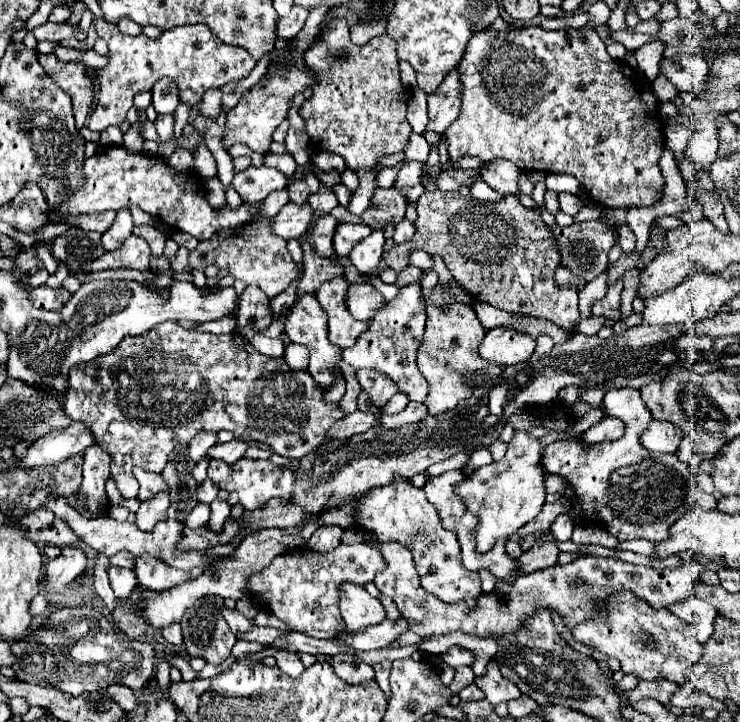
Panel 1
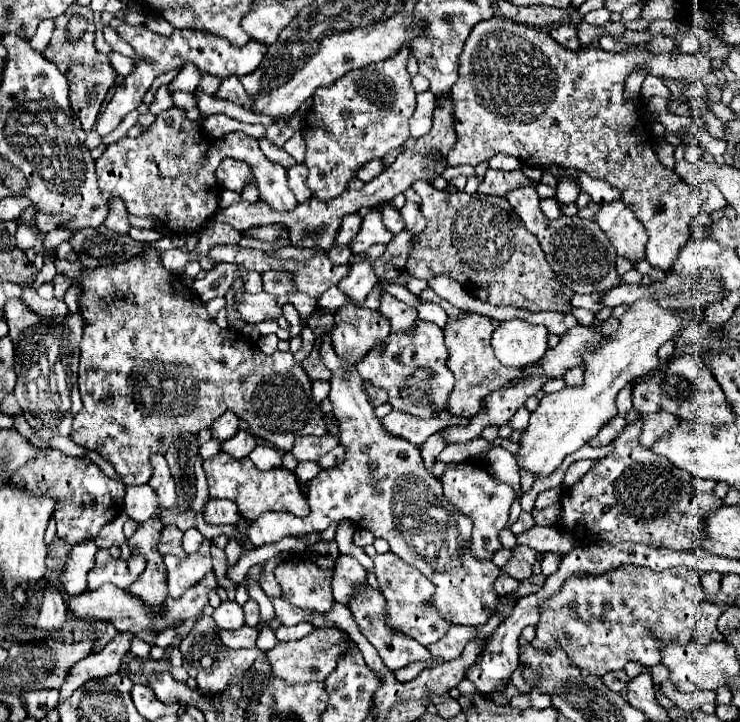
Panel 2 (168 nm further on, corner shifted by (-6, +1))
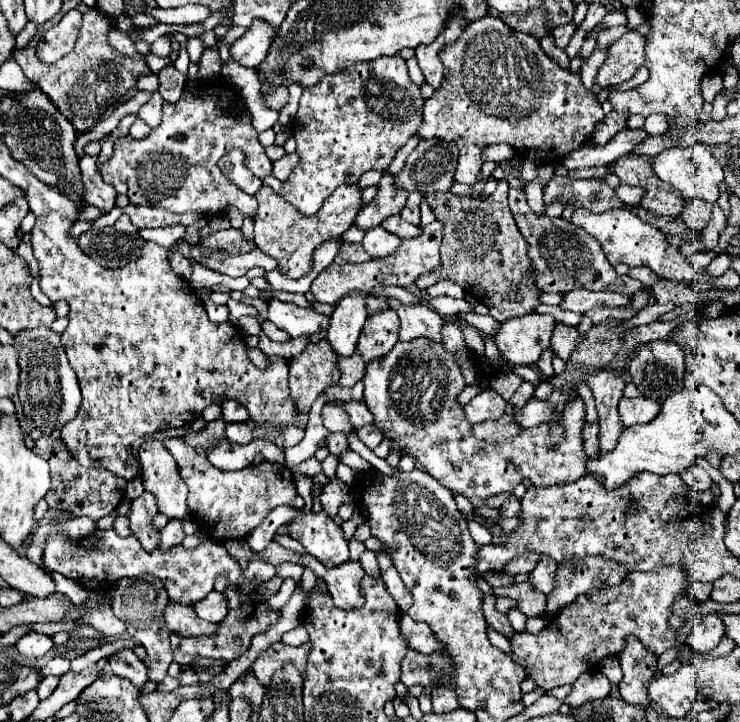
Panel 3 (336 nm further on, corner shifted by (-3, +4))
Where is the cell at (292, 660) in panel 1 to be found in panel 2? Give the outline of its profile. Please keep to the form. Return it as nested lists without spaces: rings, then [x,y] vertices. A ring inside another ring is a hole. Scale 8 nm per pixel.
[[[330,627],[330,629],[314,629],[310,635],[306,635],[300,641],[288,641],[278,643],[274,649],[266,651],[266,659],[272,665],[274,677],[280,677],[288,685],[294,683],[310,683],[310,681],[324,681],[328,673],[336,667],[338,659],[344,653],[344,631]]]

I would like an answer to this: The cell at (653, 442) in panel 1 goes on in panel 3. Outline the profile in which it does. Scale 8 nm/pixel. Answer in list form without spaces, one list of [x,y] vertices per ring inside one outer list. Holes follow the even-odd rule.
[[[621,398],[619,400],[619,414],[625,428],[651,422],[659,414],[659,410],[661,410],[661,404],[647,398]]]

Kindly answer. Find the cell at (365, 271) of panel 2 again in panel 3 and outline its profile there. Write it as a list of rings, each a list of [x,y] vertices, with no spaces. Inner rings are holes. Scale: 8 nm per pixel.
[[[349,292],[337,304],[333,314],[329,316],[329,336],[331,348],[335,354],[349,356],[355,350],[361,328],[367,320],[367,294]]]

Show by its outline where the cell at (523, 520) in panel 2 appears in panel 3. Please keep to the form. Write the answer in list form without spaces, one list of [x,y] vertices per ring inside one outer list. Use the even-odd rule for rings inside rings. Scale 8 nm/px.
[[[515,496],[501,506],[501,516],[503,516],[503,518],[515,518],[519,512],[521,512],[521,502],[519,502],[519,498],[515,498]]]

